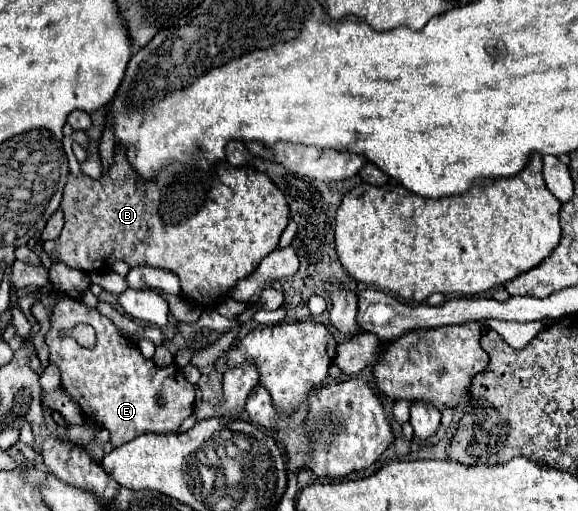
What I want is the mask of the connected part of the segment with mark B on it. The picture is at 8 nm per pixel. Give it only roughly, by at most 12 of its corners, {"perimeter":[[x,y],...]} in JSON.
{"perimeter":[[114,148],[70,174],[60,262],[164,268],[216,304],[278,246],[284,194],[254,166]]}

